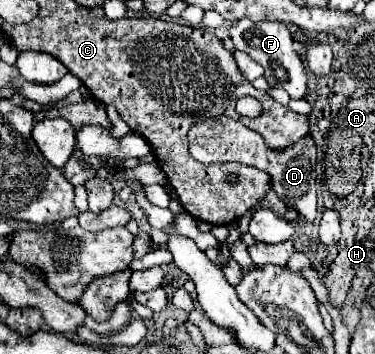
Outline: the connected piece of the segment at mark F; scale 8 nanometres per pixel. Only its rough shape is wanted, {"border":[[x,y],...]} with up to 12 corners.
{"border":[[281,21],[231,25],[235,49],[291,99],[307,93],[305,67]]}

